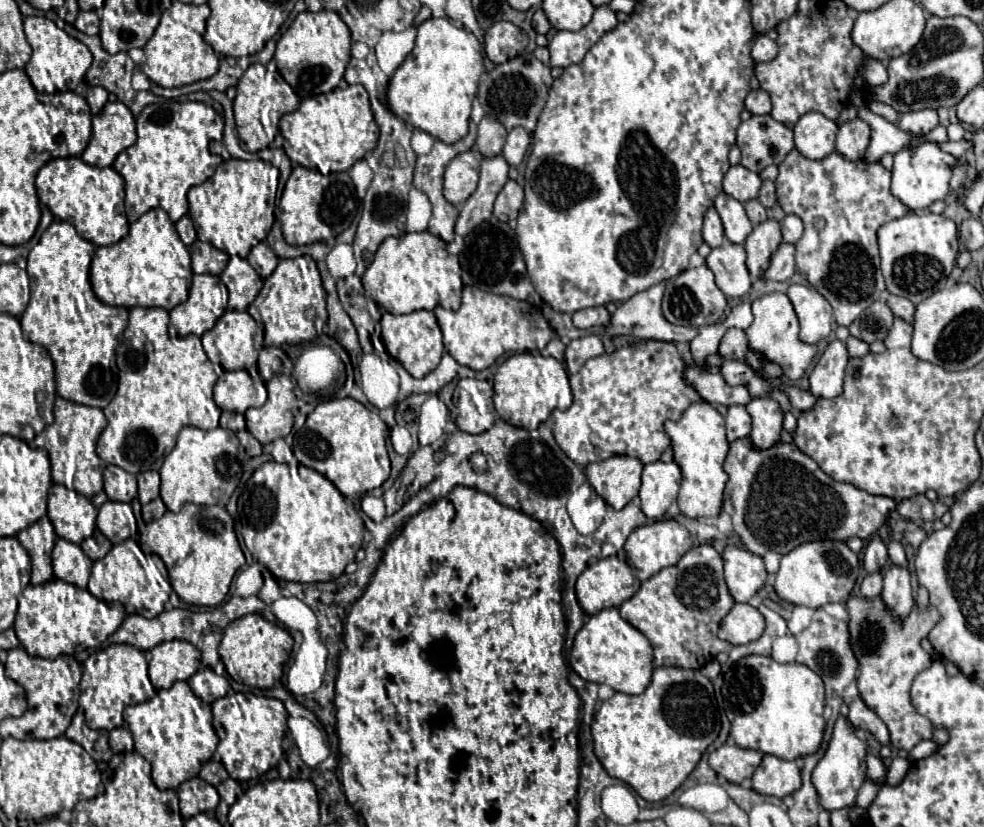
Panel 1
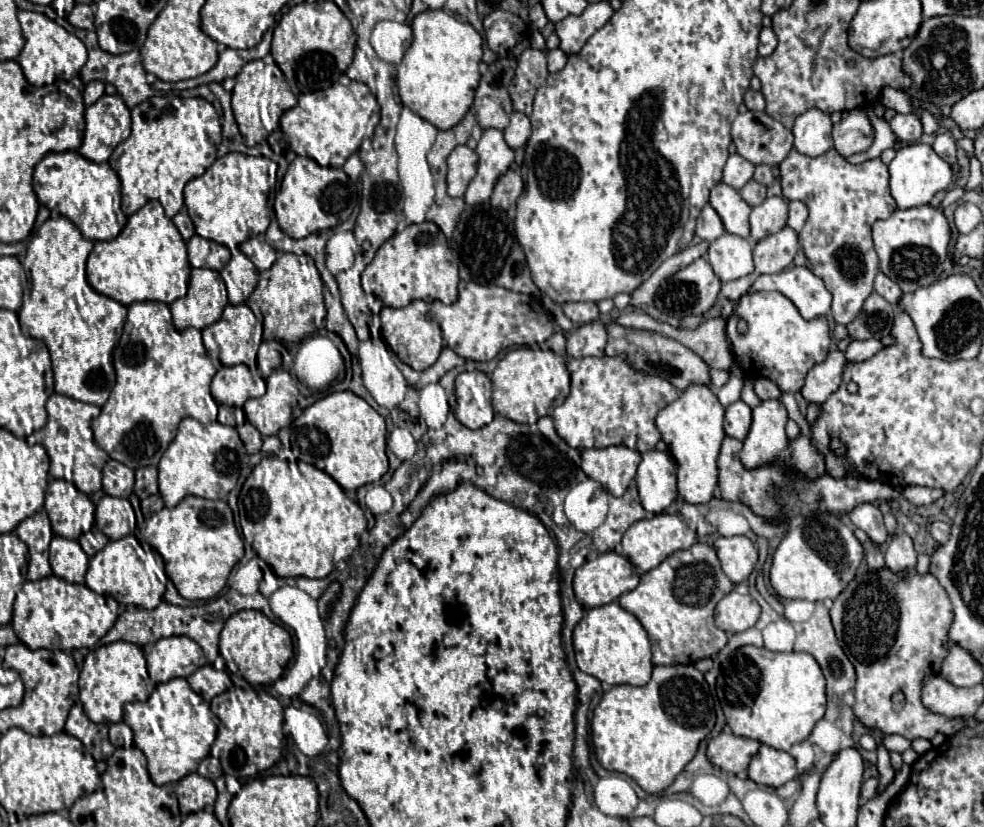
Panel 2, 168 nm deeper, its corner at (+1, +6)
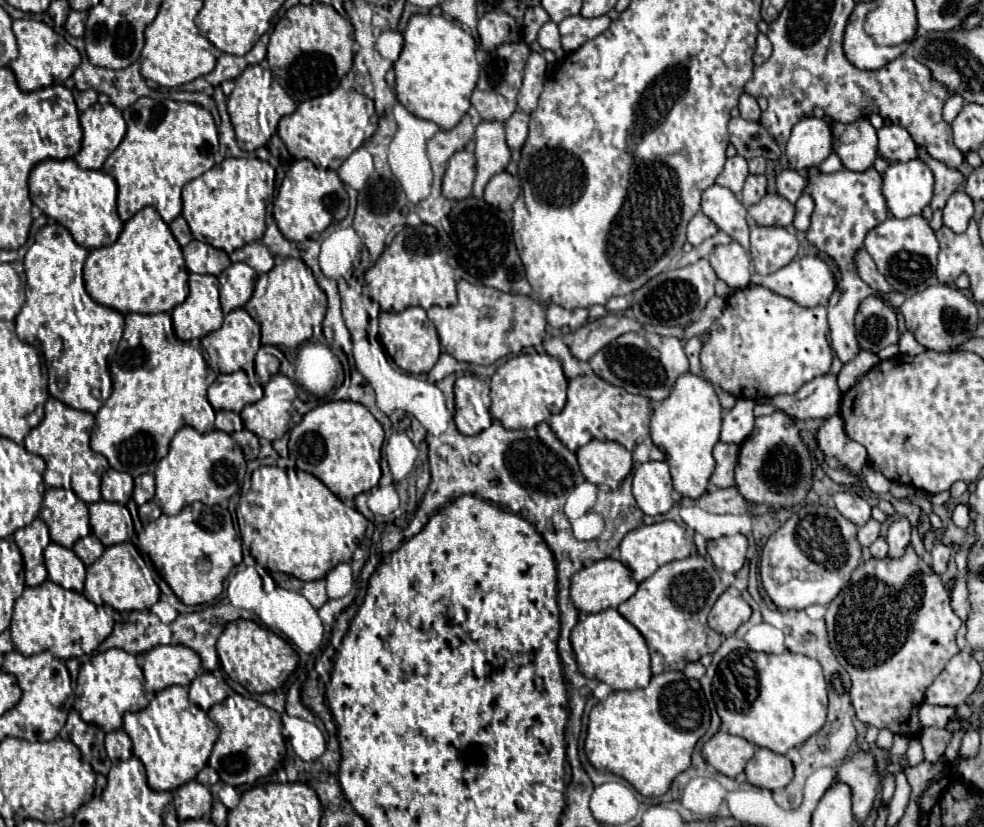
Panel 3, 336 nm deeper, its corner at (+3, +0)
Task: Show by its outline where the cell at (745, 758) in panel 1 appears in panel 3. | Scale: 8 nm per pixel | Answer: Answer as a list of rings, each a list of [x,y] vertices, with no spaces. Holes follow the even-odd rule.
[[[718,731],[712,739],[708,739],[702,747],[704,759],[722,775],[736,777],[744,771],[748,759],[754,755],[756,747],[744,737],[730,735],[726,731]]]

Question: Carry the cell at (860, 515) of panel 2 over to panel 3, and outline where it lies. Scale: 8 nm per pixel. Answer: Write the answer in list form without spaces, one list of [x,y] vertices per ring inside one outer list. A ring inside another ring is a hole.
[[[840,491],[840,493],[834,493],[832,499],[834,499],[836,509],[838,509],[846,519],[850,519],[852,523],[856,523],[858,527],[864,525],[864,523],[870,519],[870,509],[872,509],[872,507],[870,507],[870,503],[868,503],[864,497],[852,495],[852,493],[848,493],[848,491]]]

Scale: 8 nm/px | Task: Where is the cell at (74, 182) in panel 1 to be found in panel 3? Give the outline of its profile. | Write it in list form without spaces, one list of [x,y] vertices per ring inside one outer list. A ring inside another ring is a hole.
[[[46,159],[32,169],[28,187],[32,203],[46,217],[66,227],[82,247],[96,249],[112,245],[118,239],[122,221],[116,211],[116,181],[108,173],[82,169],[74,159]]]

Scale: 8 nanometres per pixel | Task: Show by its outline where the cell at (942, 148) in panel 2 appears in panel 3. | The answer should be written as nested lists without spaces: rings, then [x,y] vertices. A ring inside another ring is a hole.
[[[952,95],[948,101],[946,101],[946,105],[944,105],[944,115],[946,115],[946,121],[952,121],[958,113],[960,113],[960,109],[964,107],[964,99],[960,97],[960,95]]]

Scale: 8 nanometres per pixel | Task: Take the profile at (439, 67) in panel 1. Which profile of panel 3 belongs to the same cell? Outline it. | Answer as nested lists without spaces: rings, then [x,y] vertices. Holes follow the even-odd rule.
[[[430,13],[412,15],[402,37],[404,37],[404,47],[402,47],[398,61],[394,63],[398,101],[416,117],[434,121],[436,125],[440,125],[446,131],[452,129],[470,109],[470,95],[476,87],[476,79],[478,79],[478,71],[480,71],[480,65],[476,61],[474,37],[468,35],[456,21],[448,21],[442,15],[430,15]]]

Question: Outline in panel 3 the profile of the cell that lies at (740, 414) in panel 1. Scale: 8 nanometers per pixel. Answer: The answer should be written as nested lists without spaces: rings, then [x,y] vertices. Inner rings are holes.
[[[738,399],[736,407],[730,409],[722,419],[722,433],[720,433],[722,443],[742,445],[746,441],[746,437],[754,429],[752,409],[754,409],[752,399]]]

